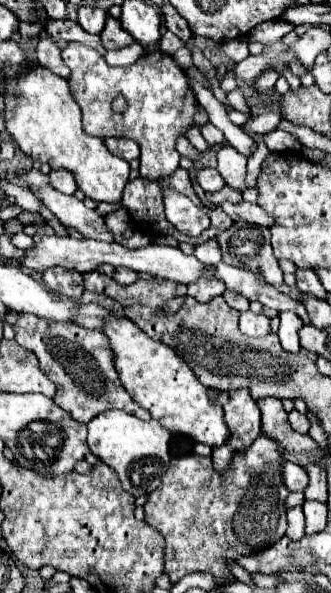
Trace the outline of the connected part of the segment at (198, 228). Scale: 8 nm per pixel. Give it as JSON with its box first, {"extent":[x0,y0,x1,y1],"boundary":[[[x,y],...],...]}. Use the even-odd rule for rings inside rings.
{"extent":[164,190,210,236],"boundary":[[[164,190],[164,204],[166,204],[166,218],[188,236],[198,236],[210,226],[208,214],[194,206],[192,200],[184,194],[178,194],[174,190]]]}

